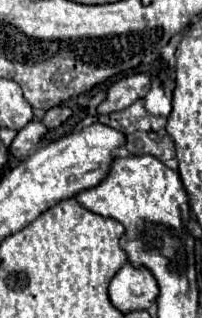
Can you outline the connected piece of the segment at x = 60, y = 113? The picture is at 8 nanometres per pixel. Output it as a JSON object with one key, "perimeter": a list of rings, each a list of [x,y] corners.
{"perimeter":[[[55,106],[55,108],[51,108],[51,110],[47,110],[47,114],[43,116],[43,124],[47,126],[47,128],[57,128],[57,126],[61,126],[69,116],[73,114],[73,110],[69,108],[69,106]]]}

